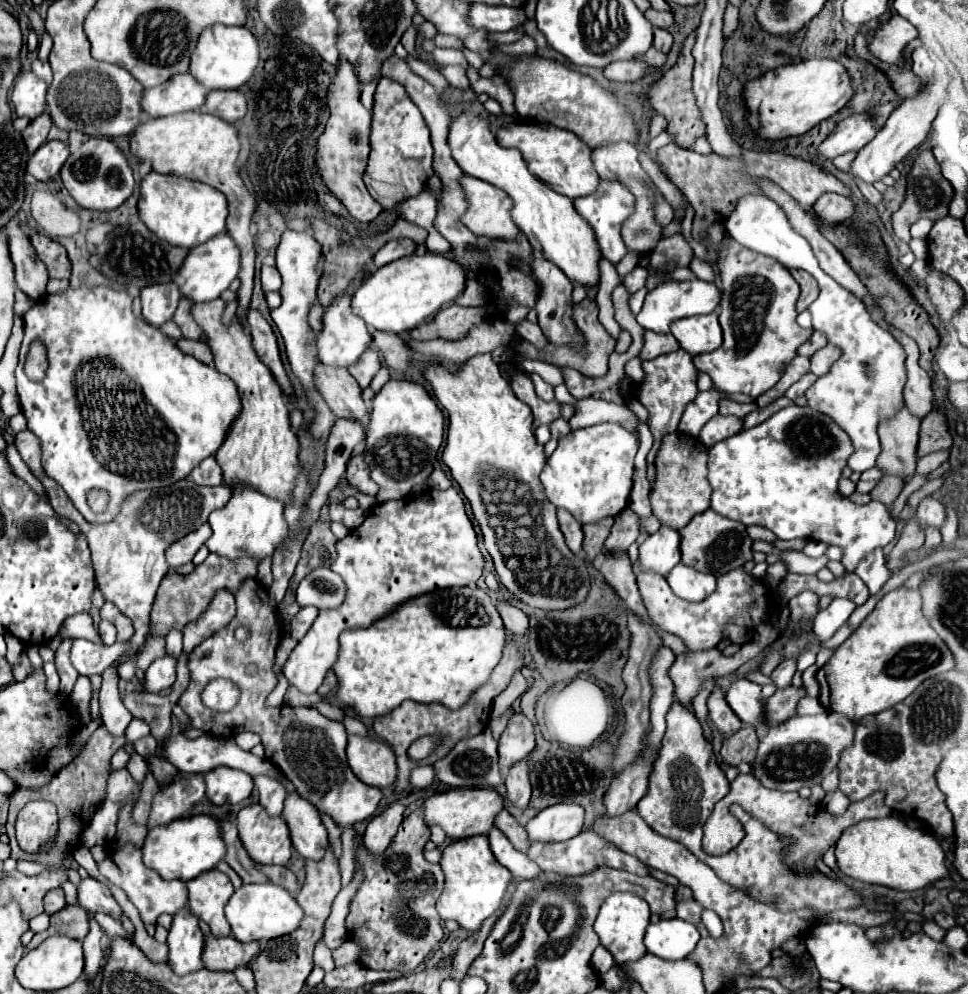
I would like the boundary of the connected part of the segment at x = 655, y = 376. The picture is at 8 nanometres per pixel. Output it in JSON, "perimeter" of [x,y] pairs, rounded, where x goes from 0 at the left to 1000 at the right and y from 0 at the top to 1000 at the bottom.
{"perimeter":[[[700,351],[696,355],[688,355],[678,361],[663,363],[663,371],[665,371],[665,381],[663,381],[663,385],[659,385],[655,389],[655,397],[669,411],[669,430],[676,438],[676,448],[667,460],[667,466],[676,466],[676,460],[679,459],[684,440],[688,436],[696,436],[700,432],[705,413],[721,397],[719,369],[715,365],[715,357]]]}

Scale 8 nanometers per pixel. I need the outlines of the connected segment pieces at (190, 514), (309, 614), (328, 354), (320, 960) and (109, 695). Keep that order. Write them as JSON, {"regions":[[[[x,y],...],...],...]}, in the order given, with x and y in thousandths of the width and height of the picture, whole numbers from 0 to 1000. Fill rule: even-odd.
{"regions":[[[[27,432],[27,434],[17,438],[14,448],[17,448],[19,456],[23,458],[25,466],[43,484],[56,514],[62,520],[68,520],[68,522],[76,524],[83,530],[83,534],[89,538],[91,550],[95,554],[95,566],[97,566],[97,572],[101,574],[103,595],[107,597],[110,605],[116,605],[138,627],[138,639],[132,645],[134,651],[132,651],[132,655],[128,655],[128,661],[138,661],[140,655],[145,655],[145,651],[151,645],[151,637],[153,637],[151,631],[153,631],[153,625],[155,625],[157,607],[159,607],[161,595],[165,591],[165,585],[169,582],[171,572],[174,572],[169,554],[180,544],[184,544],[186,540],[190,540],[196,534],[211,528],[215,524],[215,518],[221,512],[231,510],[236,506],[236,502],[240,500],[240,492],[233,490],[233,488],[209,490],[209,488],[202,488],[194,482],[188,482],[188,484],[182,484],[180,488],[169,490],[169,492],[138,496],[136,500],[132,500],[128,504],[124,518],[116,526],[97,528],[97,526],[91,526],[89,522],[85,522],[85,518],[72,506],[72,502],[64,494],[64,490],[60,490],[60,486],[56,486],[54,482],[50,482],[45,478],[43,468],[41,468],[39,440]],[[190,508],[192,508],[192,516],[190,516]],[[147,522],[153,522],[151,524],[153,528]]],[[[312,611],[312,613],[308,615],[308,619],[302,623],[302,629],[300,629],[300,633],[302,633],[300,639],[302,639],[302,643],[310,645],[310,643],[316,639],[316,635],[322,631],[326,619],[329,619],[329,613],[326,613],[326,611]]],[[[349,299],[341,309],[335,311],[335,333],[329,339],[329,359],[335,367],[362,371],[374,359],[374,355],[382,349],[384,335],[374,321],[370,321],[362,311],[360,299]]],[[[329,947],[326,955],[324,955],[324,969],[329,969],[329,971],[335,975],[335,979],[341,979],[341,977],[345,975],[343,959],[341,959],[341,955],[337,955],[337,953],[333,951],[333,947]]],[[[117,667],[110,672],[104,680],[103,717],[105,717],[105,727],[114,735],[116,741],[126,741],[132,727],[136,725],[136,719],[130,715],[130,711],[124,705],[124,697],[122,697],[124,682],[121,668]]]]}

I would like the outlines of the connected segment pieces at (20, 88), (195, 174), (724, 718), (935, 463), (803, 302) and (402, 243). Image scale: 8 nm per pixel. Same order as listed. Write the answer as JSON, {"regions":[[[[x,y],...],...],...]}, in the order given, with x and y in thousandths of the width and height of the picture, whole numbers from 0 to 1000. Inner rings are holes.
{"regions":[[[[21,71],[12,90],[12,108],[19,118],[39,118],[48,112],[48,81],[37,77],[33,71]]],[[[196,112],[196,114],[184,114],[178,118],[165,118],[165,120],[155,120],[145,124],[145,128],[136,134],[134,150],[138,156],[143,156],[147,162],[155,160],[157,170],[163,174],[174,174],[182,178],[192,178],[192,180],[205,180],[209,184],[221,186],[227,190],[238,206],[238,216],[233,220],[236,226],[236,236],[244,242],[244,246],[250,253],[248,261],[248,283],[250,289],[246,291],[246,319],[250,321],[252,313],[256,311],[258,297],[260,297],[260,281],[262,281],[262,261],[264,261],[264,228],[260,228],[260,218],[264,214],[267,202],[256,194],[252,188],[252,182],[248,178],[246,170],[246,154],[248,154],[248,140],[246,140],[246,130],[221,116]]],[[[738,691],[738,695],[731,701],[731,721],[736,723],[738,731],[750,741],[760,737],[767,731],[767,725],[758,719],[754,709],[750,707],[748,697],[744,695],[744,691]]],[[[979,454],[961,456],[961,458],[952,460],[950,466],[946,466],[946,476],[944,476],[944,478],[959,478],[959,476],[963,476],[965,472],[969,472],[977,462],[979,462]]],[[[814,271],[814,273],[816,273],[818,279],[826,285],[829,295],[826,295],[826,299],[824,299],[824,305],[822,305],[822,313],[829,315],[829,313],[835,311],[835,307],[843,301],[843,297],[845,297],[845,287],[843,287],[843,281],[841,281],[837,275],[829,273],[829,271]]],[[[403,240],[390,251],[384,265],[388,269],[395,269],[395,267],[401,267],[401,265],[405,265],[409,261],[415,261],[415,259],[428,255],[428,251],[430,251],[430,244],[424,242],[424,240]]]]}

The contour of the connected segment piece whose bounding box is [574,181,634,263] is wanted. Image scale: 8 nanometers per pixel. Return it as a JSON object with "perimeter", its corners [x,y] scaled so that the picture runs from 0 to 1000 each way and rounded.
{"perimeter":[[[620,182],[618,192],[614,192],[612,196],[593,200],[593,208],[595,212],[607,222],[607,226],[614,230],[616,234],[616,242],[620,246],[620,253],[626,261],[630,261],[632,265],[638,265],[645,257],[647,257],[647,246],[643,244],[640,238],[640,228],[645,224],[645,220],[653,214],[655,208],[655,198],[653,194],[647,190],[645,184],[640,182]]]}

